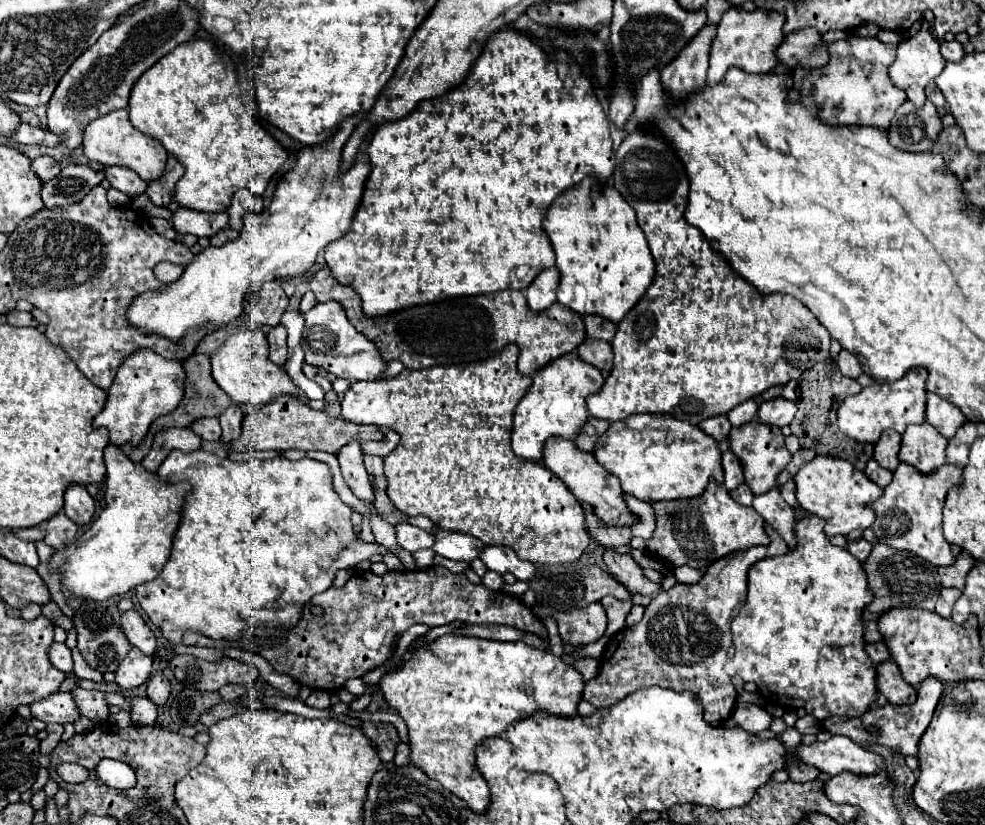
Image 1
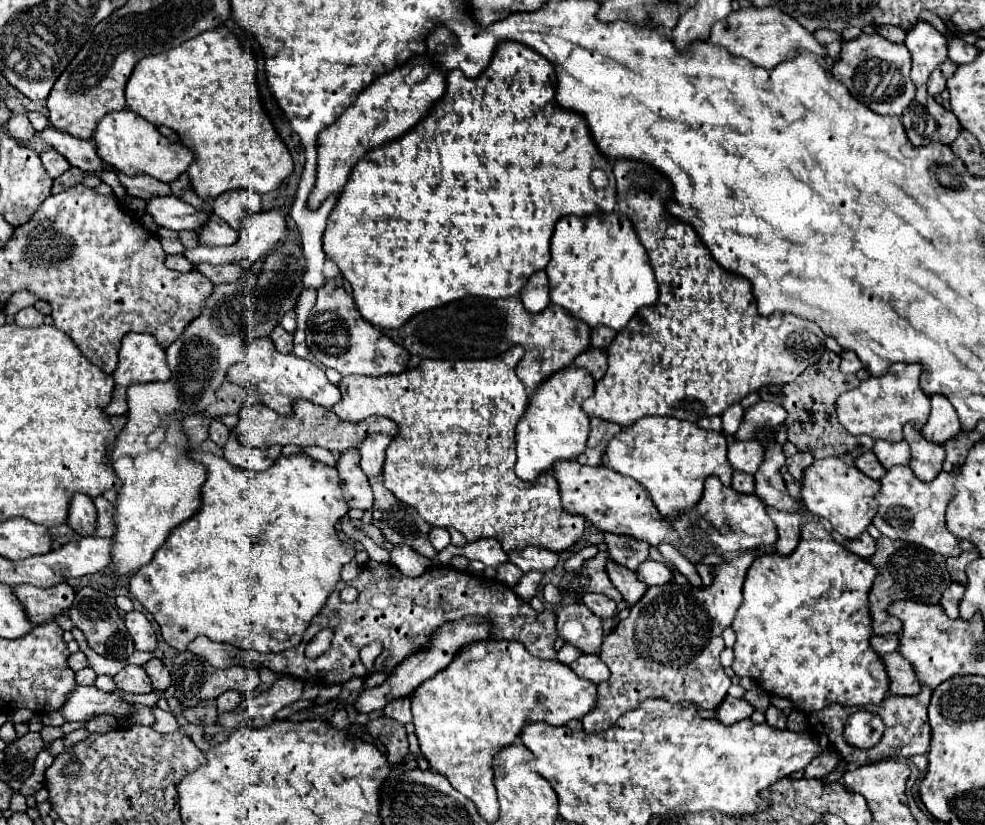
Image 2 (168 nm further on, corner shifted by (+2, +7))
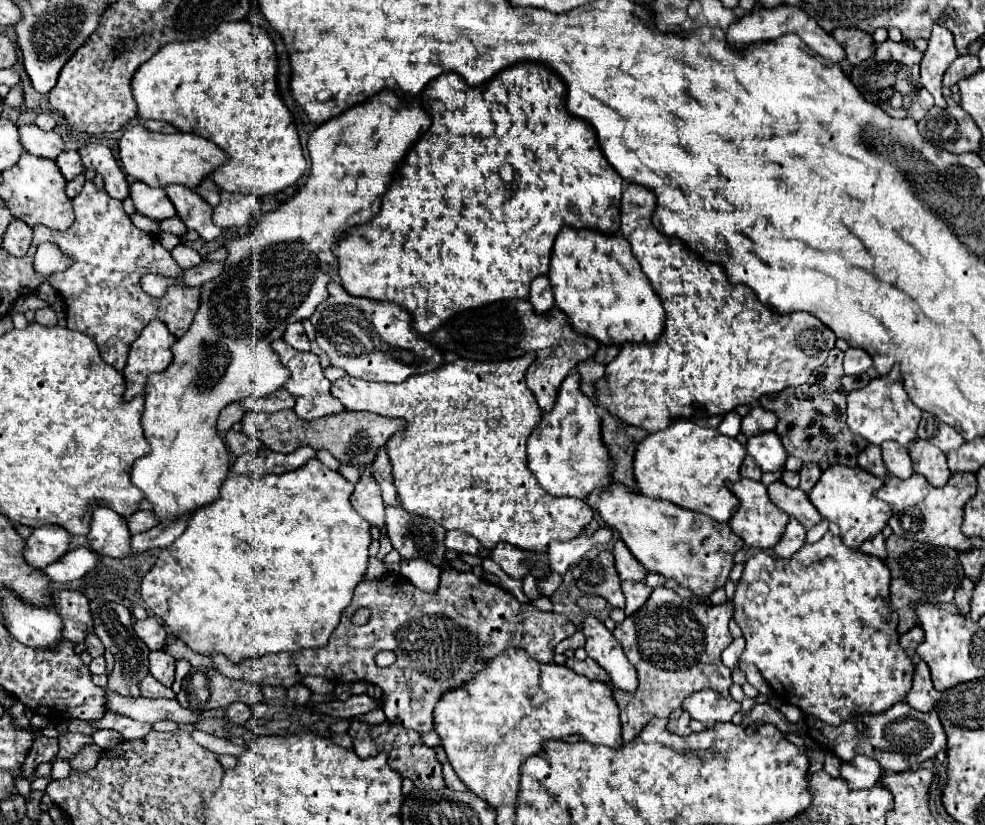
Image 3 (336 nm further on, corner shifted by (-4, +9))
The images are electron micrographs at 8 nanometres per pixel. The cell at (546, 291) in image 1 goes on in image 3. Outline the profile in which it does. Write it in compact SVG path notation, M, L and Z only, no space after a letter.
M540 275L532 281L530 287L530 303L534 307L536 313L544 313L554 305L554 295L552 295L552 287L546 275Z

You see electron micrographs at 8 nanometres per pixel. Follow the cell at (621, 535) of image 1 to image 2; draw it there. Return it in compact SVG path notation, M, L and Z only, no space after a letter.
M604 533L608 545L608 555L612 561L636 571L648 559L648 547L644 541L634 541L632 537L618 537L614 533Z

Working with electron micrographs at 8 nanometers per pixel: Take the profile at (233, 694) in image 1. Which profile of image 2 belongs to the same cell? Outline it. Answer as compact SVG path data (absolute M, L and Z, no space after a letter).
M230 689L230 691L226 691L226 693L222 693L216 701L218 701L218 709L220 711L230 711L230 709L234 709L238 703L240 703L240 693L238 691L234 691L234 689Z

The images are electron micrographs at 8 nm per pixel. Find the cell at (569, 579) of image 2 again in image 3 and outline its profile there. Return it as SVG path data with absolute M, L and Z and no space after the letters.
M610 551L598 553L576 581L584 595L604 597L612 607L624 607L624 593L620 589L620 579L614 569L614 557Z

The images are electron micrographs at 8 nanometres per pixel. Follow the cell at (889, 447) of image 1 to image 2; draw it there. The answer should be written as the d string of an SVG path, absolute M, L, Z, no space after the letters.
M876 441L874 453L886 469L894 465L908 465L910 461L910 447L906 441Z

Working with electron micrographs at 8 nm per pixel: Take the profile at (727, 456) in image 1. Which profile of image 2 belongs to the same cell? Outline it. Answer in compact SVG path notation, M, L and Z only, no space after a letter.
M756 439L750 441L732 441L728 445L728 461L734 471L742 473L756 473L758 465L762 463L762 445Z

